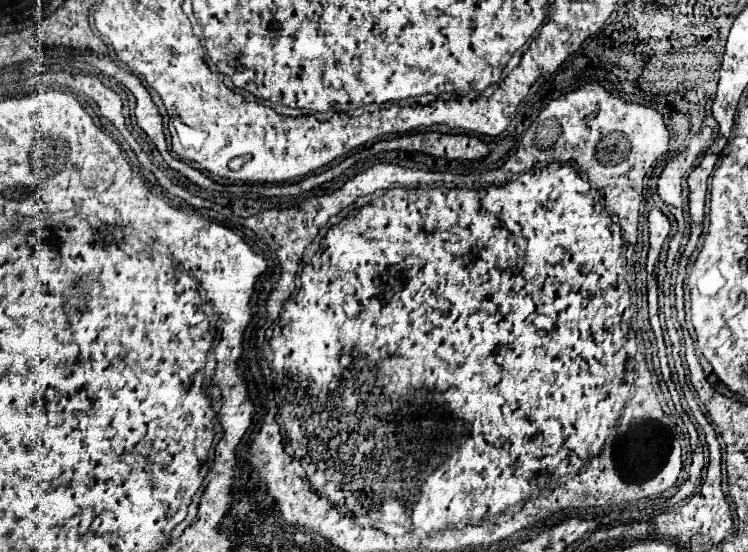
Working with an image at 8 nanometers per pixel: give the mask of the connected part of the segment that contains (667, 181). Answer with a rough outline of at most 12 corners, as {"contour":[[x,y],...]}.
{"contour":[[703,127],[665,165],[657,193],[665,205],[681,209],[683,175],[711,145]]}

